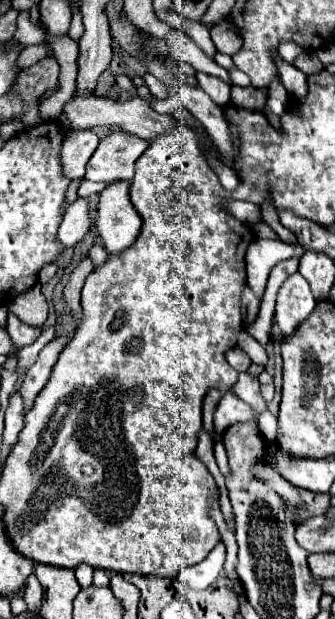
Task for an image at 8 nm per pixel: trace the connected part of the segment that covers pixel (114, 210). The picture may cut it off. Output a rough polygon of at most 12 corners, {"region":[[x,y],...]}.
{"region":[[129,182],[99,194],[95,226],[109,254],[123,252],[141,230]]}

